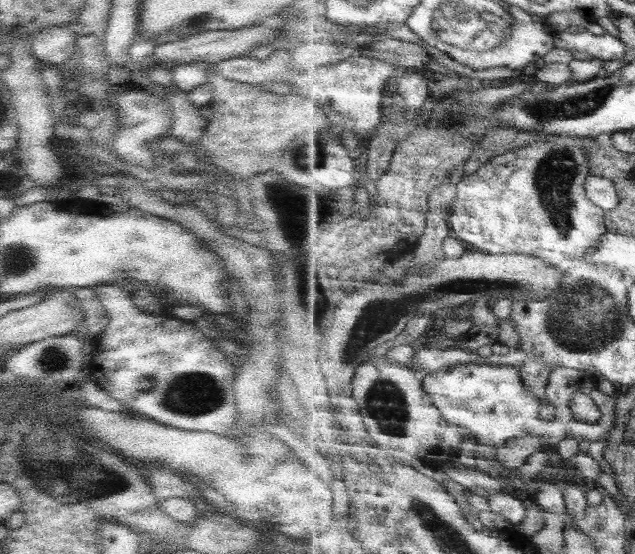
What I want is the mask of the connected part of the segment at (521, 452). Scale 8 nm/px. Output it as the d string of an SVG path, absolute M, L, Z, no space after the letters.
M528 436L509 441L496 451L498 463L507 468L523 467L527 459L537 451L547 451L547 440L541 437Z

